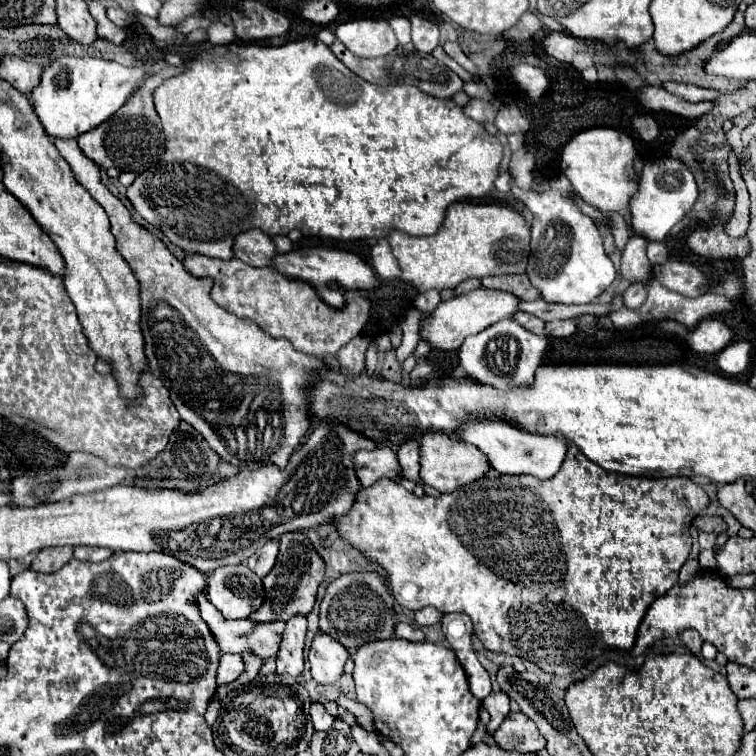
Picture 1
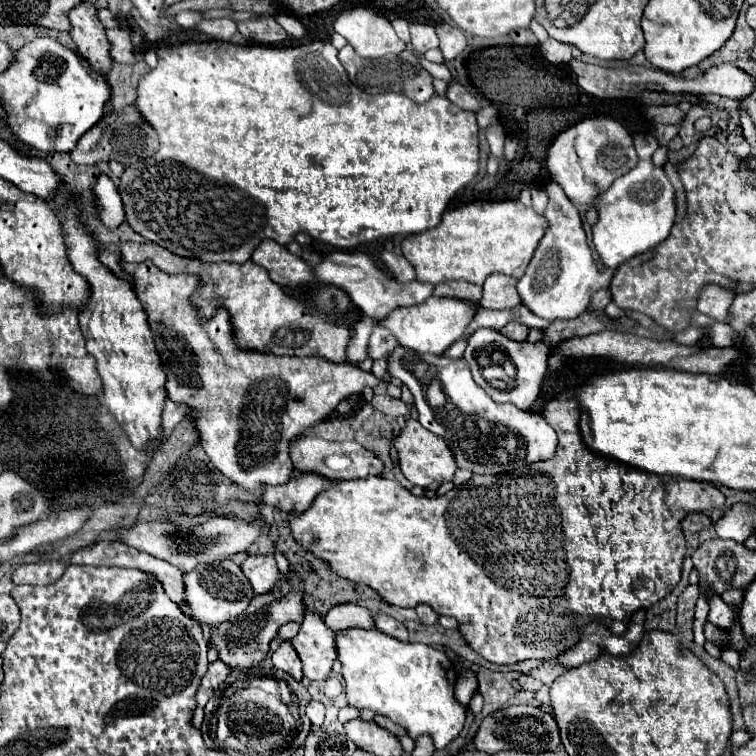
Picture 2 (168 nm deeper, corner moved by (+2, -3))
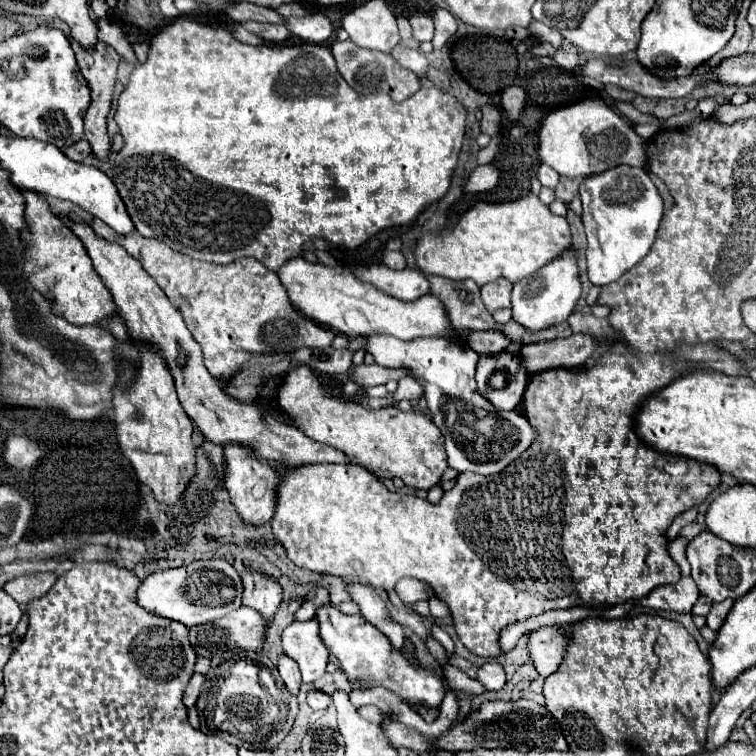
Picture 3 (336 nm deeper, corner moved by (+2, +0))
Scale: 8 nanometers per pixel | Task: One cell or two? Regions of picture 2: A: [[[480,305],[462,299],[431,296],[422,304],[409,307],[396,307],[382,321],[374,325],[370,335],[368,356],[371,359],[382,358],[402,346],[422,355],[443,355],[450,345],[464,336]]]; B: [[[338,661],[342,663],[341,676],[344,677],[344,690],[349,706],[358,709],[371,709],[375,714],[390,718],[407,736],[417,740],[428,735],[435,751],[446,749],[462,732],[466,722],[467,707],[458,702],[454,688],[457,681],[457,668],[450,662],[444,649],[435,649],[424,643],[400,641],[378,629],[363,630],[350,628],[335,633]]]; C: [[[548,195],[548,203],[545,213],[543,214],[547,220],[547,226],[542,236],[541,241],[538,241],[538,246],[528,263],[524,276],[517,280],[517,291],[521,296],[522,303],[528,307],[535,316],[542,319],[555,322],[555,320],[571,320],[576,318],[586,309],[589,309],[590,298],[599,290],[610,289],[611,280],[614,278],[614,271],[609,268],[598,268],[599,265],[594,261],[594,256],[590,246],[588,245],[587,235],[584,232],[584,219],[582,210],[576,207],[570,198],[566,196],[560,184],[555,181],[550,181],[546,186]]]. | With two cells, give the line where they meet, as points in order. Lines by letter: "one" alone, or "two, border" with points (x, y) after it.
A: two, border (380, 322), (393, 333), (400, 345)
B: one
C: one

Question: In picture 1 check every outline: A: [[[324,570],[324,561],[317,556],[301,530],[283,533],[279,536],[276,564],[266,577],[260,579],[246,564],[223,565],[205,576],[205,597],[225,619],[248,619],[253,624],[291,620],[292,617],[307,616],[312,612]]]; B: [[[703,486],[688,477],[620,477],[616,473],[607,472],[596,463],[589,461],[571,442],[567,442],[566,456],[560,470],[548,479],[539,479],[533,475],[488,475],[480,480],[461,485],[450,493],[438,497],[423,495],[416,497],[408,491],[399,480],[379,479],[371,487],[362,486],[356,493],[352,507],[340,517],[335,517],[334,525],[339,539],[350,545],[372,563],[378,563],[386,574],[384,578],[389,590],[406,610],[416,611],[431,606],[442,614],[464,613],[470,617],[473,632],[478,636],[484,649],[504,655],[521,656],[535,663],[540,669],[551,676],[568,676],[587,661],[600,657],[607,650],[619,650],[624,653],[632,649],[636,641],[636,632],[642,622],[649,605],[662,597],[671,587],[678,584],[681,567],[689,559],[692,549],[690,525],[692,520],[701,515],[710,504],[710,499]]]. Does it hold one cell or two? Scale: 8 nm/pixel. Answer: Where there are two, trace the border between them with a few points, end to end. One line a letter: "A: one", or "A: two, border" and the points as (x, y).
A: two, border (262, 579), (263, 600), (248, 618)
B: one

